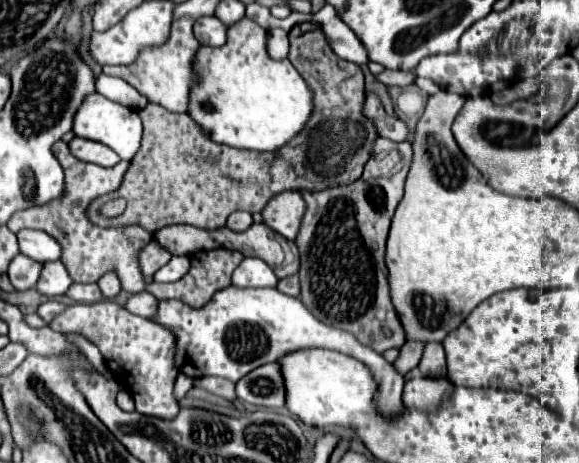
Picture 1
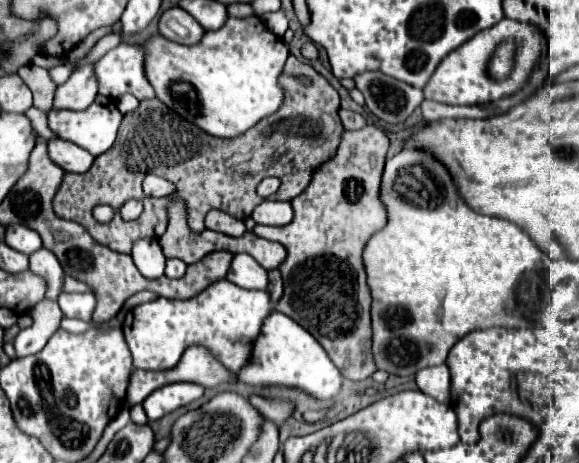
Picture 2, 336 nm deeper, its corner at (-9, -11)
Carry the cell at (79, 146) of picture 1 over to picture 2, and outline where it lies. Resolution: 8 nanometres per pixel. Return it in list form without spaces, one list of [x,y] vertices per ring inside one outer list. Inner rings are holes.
[[[60,138],[48,140],[48,156],[50,160],[54,160],[54,164],[64,168],[66,172],[76,172],[76,174],[88,172],[94,162],[94,156],[90,152]]]

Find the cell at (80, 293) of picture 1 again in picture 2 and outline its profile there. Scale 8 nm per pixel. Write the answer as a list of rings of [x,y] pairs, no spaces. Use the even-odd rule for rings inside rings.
[[[92,292],[60,294],[56,302],[66,318],[78,318],[78,320],[86,320],[86,322],[90,322],[94,306],[96,306],[96,298]]]

